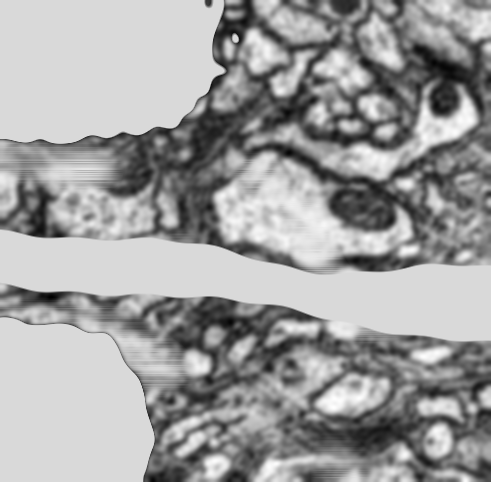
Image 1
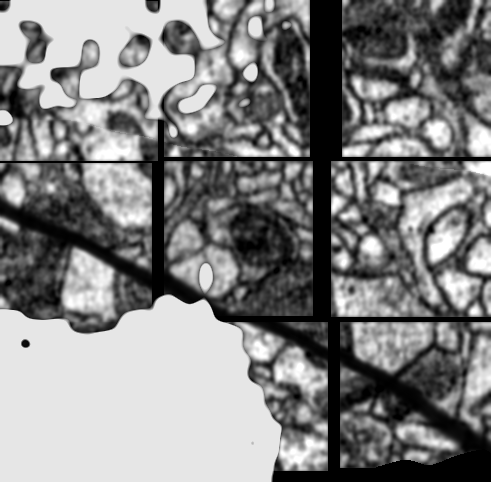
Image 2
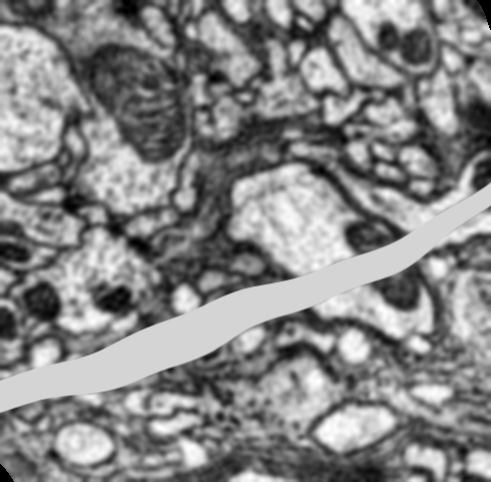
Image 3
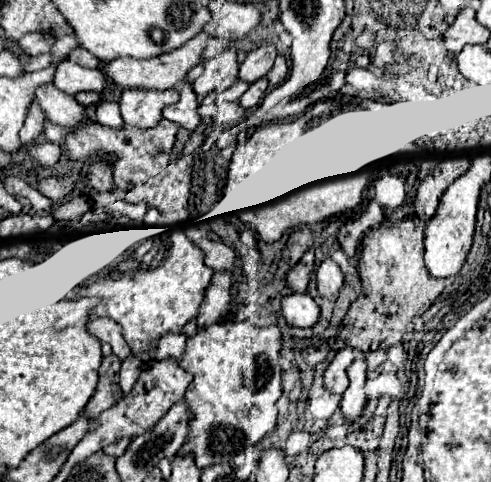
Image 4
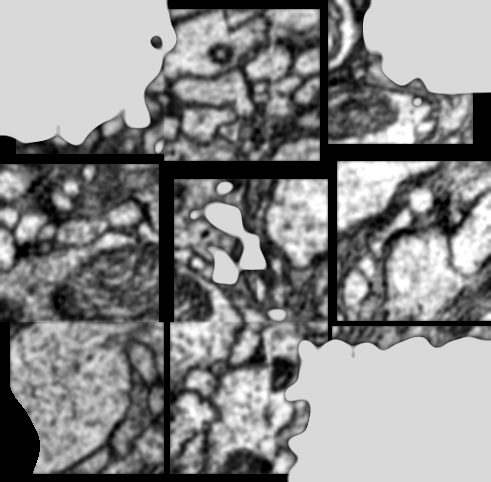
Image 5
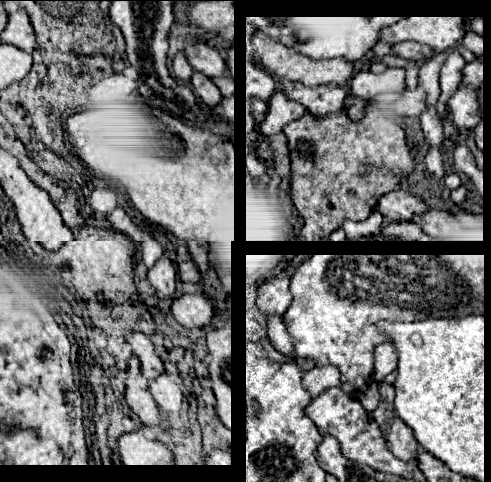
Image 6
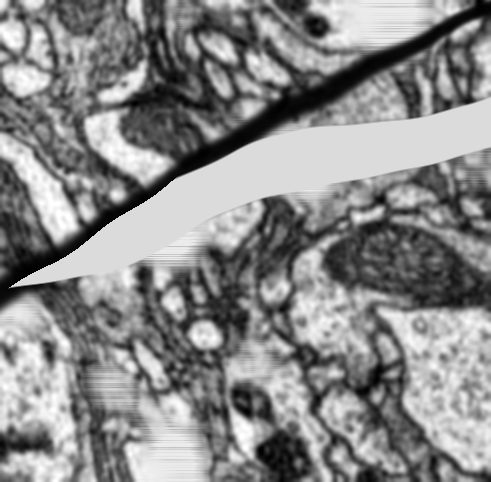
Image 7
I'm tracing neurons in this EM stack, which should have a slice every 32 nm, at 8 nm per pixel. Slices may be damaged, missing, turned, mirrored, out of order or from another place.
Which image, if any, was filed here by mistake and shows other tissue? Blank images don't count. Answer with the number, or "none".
2

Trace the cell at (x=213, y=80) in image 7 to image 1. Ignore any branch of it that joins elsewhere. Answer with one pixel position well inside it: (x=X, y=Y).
(x=355, y=127)

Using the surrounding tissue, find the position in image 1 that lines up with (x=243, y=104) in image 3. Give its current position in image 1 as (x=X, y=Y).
(x=197, y=118)

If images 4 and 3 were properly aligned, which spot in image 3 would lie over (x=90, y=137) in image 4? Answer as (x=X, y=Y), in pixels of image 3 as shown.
(x=272, y=40)

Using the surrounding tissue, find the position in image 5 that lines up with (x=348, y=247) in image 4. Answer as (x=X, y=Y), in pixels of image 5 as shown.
(x=374, y=252)

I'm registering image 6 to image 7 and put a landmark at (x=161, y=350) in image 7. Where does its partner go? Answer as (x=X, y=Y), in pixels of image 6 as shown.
(x=150, y=331)

